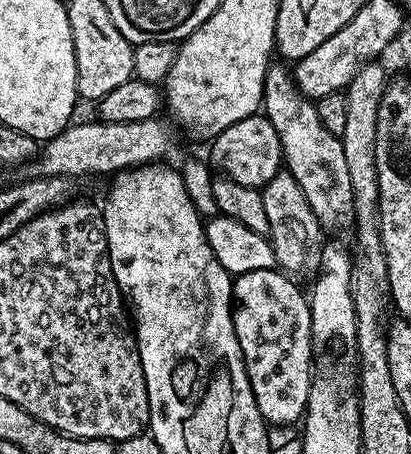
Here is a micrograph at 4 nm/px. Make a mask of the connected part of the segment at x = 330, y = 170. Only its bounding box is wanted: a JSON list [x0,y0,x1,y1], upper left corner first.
[261,64,355,231]

